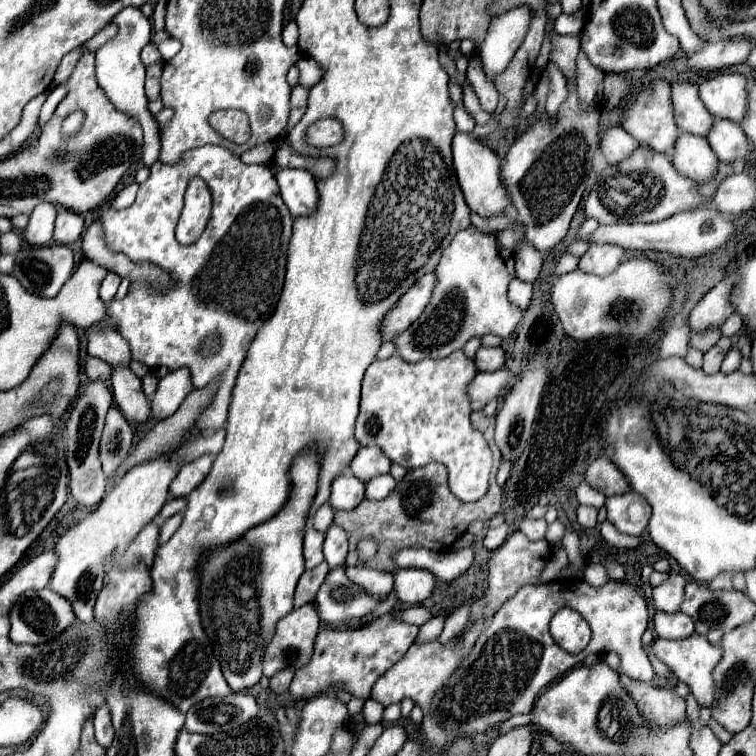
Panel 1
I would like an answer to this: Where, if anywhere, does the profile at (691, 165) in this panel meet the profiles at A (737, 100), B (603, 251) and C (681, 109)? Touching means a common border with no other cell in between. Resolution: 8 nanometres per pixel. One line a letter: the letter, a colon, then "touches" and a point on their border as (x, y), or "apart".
A: apart
B: apart
C: touches (691, 133)

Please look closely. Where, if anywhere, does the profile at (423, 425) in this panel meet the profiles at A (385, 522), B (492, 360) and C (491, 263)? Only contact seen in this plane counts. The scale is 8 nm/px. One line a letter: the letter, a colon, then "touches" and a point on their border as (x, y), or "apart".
A: touches (447, 481)
B: touches (475, 365)
C: touches (420, 360)

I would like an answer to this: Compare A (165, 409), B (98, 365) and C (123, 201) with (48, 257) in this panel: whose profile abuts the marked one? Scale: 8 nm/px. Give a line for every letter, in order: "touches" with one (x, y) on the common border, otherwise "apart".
A: apart
B: apart
C: apart

